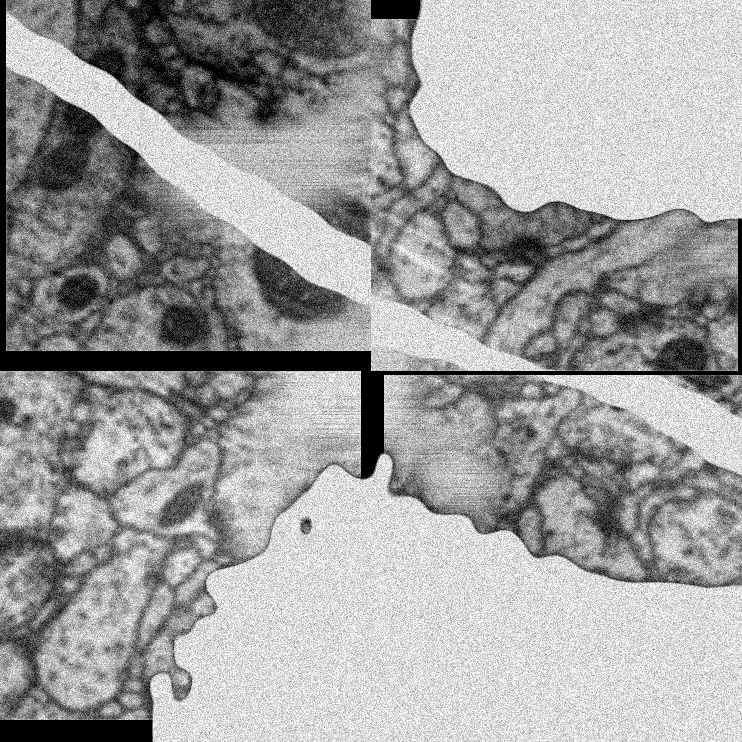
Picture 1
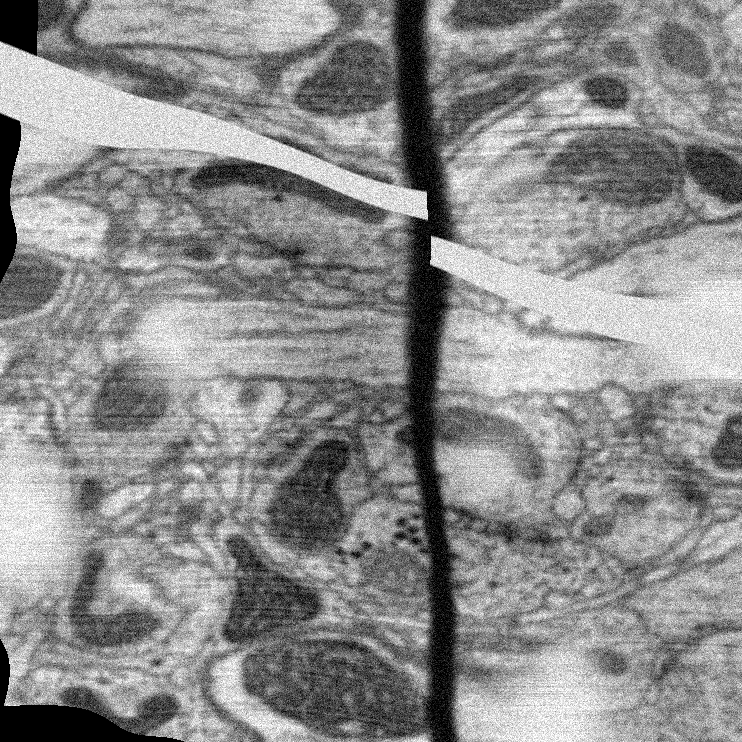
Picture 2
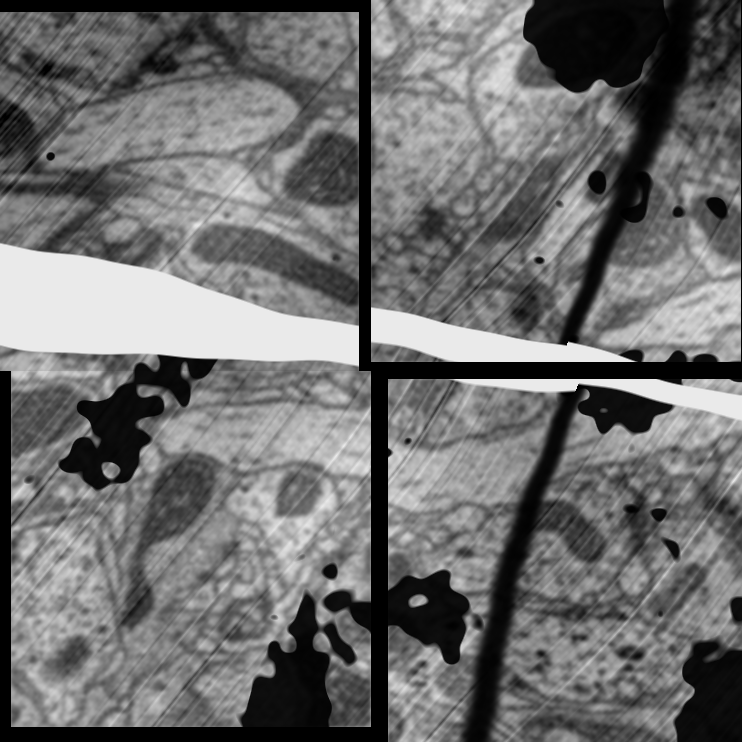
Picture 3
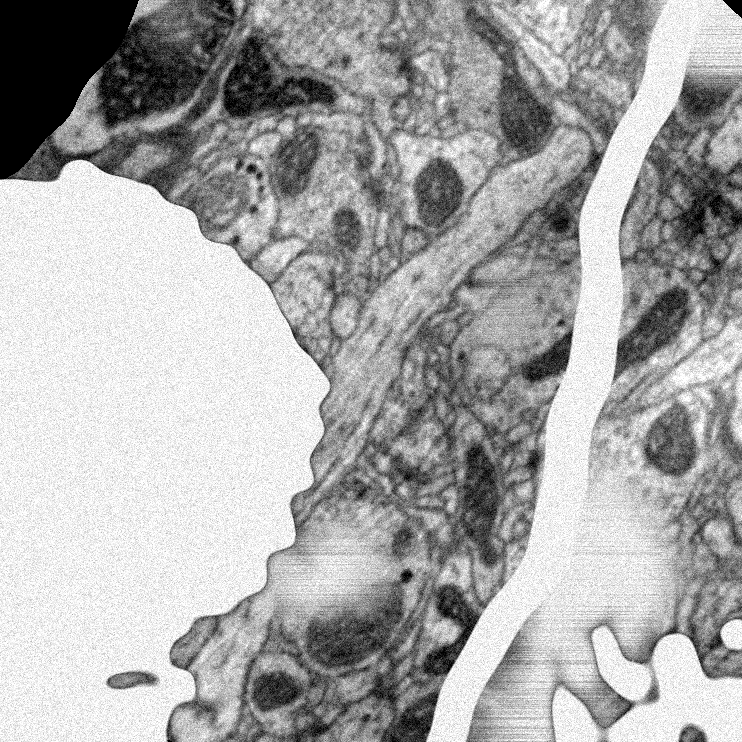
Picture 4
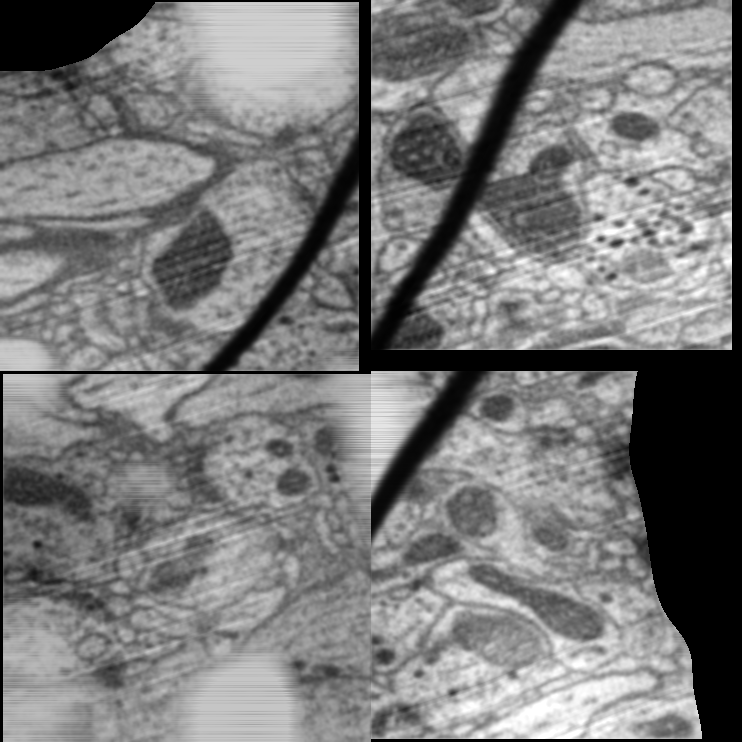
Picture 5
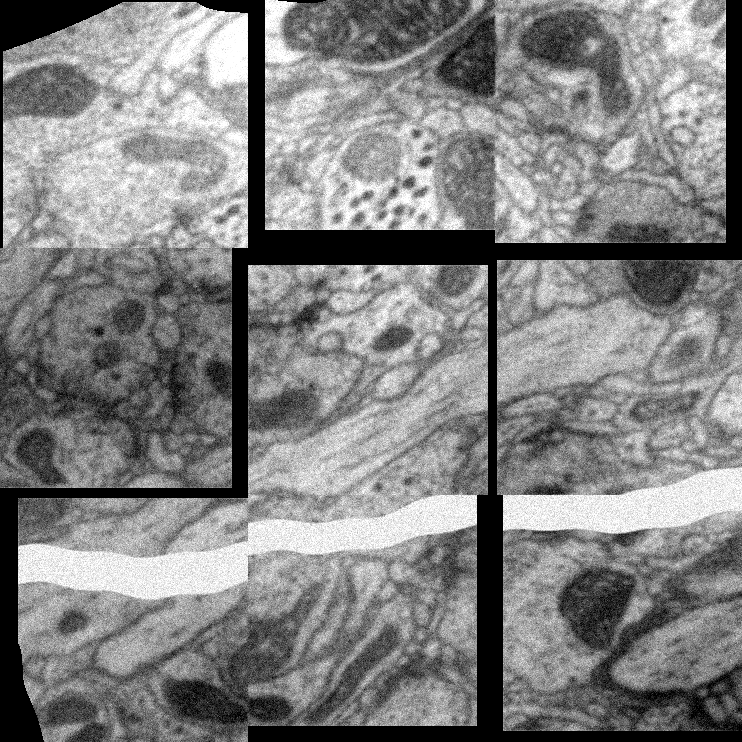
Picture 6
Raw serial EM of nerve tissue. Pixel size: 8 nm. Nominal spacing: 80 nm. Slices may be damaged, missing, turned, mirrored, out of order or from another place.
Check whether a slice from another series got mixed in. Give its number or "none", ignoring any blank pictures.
1

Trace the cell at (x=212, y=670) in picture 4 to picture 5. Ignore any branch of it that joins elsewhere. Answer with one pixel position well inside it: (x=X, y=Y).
(x=141, y=384)

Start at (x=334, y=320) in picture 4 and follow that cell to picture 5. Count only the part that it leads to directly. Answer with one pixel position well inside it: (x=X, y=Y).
(x=652, y=80)

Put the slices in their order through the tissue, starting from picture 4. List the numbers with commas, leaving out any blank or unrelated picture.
4, 3, 2, 6, 5

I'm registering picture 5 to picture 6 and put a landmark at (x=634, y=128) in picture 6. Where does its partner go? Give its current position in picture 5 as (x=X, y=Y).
(x=390, y=274)

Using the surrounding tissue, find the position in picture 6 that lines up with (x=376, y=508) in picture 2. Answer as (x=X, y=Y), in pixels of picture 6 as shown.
(x=413, y=217)

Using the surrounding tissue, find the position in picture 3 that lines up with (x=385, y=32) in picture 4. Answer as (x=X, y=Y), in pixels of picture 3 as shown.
(x=209, y=657)

